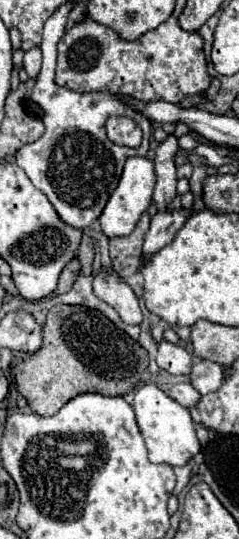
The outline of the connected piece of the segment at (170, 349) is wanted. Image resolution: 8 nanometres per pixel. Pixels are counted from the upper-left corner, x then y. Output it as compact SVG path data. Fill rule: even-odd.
M160 341L156 363L160 369L164 369L172 375L188 375L190 367L192 367L192 355L184 347Z

